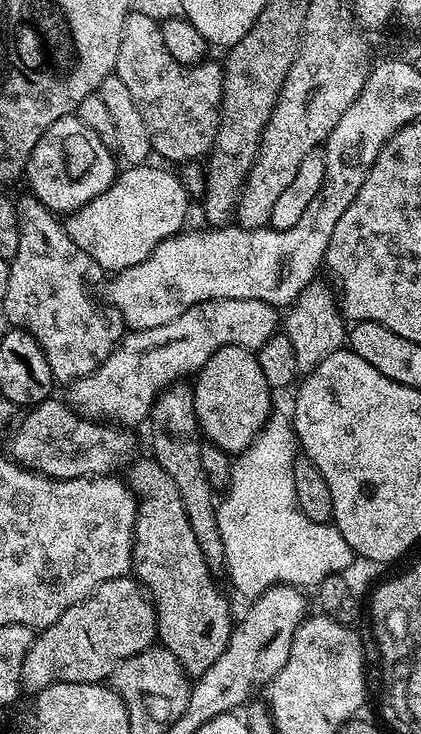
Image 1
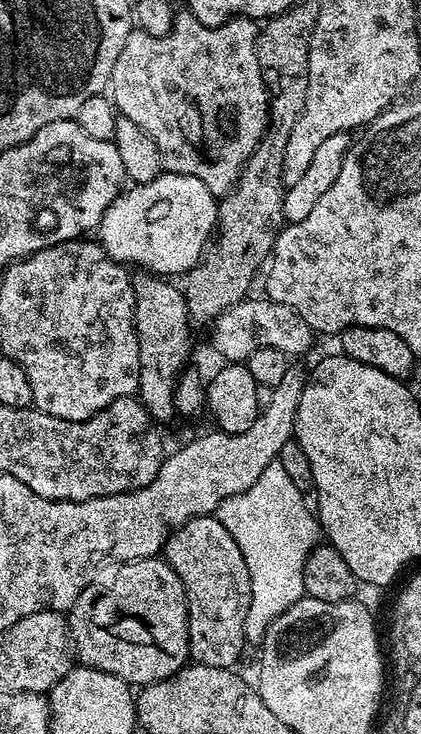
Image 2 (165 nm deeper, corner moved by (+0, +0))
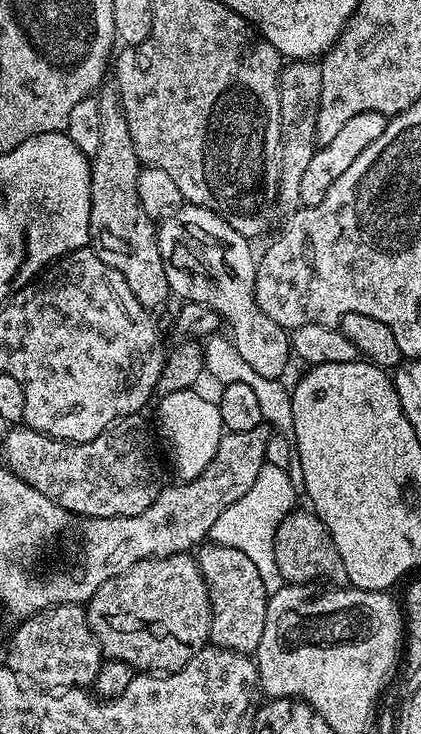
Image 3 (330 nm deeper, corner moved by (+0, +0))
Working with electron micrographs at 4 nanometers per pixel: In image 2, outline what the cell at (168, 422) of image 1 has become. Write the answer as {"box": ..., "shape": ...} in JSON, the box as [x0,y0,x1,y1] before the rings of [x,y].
{"box":[132,270,192,421],"shape":[[[140,270],[132,276],[136,295],[136,333],[138,334],[138,354],[140,355],[140,391],[138,399],[144,409],[151,414],[153,421],[168,420],[177,415],[175,408],[175,388],[183,369],[190,364],[188,351],[192,348],[192,332],[188,307],[183,291],[176,288],[171,279],[157,276],[147,270]]]}

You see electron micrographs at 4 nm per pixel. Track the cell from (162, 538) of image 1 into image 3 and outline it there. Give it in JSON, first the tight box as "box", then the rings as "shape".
{"box":[195,542,270,653],"shape":[[[215,542],[205,543],[195,553],[195,557],[202,578],[206,582],[212,607],[209,641],[215,647],[225,648],[231,652],[255,653],[258,642],[262,642],[270,595],[262,582],[262,574],[258,574],[258,566],[254,566],[254,562],[250,562],[250,558],[242,554],[242,550]]]}

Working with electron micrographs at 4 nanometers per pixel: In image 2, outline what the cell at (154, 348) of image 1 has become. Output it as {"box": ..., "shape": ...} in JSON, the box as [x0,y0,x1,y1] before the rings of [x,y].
{"box":[211,298,314,361],"shape":[[[267,298],[252,299],[239,300],[234,306],[227,308],[211,325],[213,346],[220,352],[228,352],[229,361],[247,361],[248,357],[263,348],[287,352],[289,357],[296,358],[311,346],[314,333],[302,318],[302,314],[290,310],[290,306],[282,306]]]}

